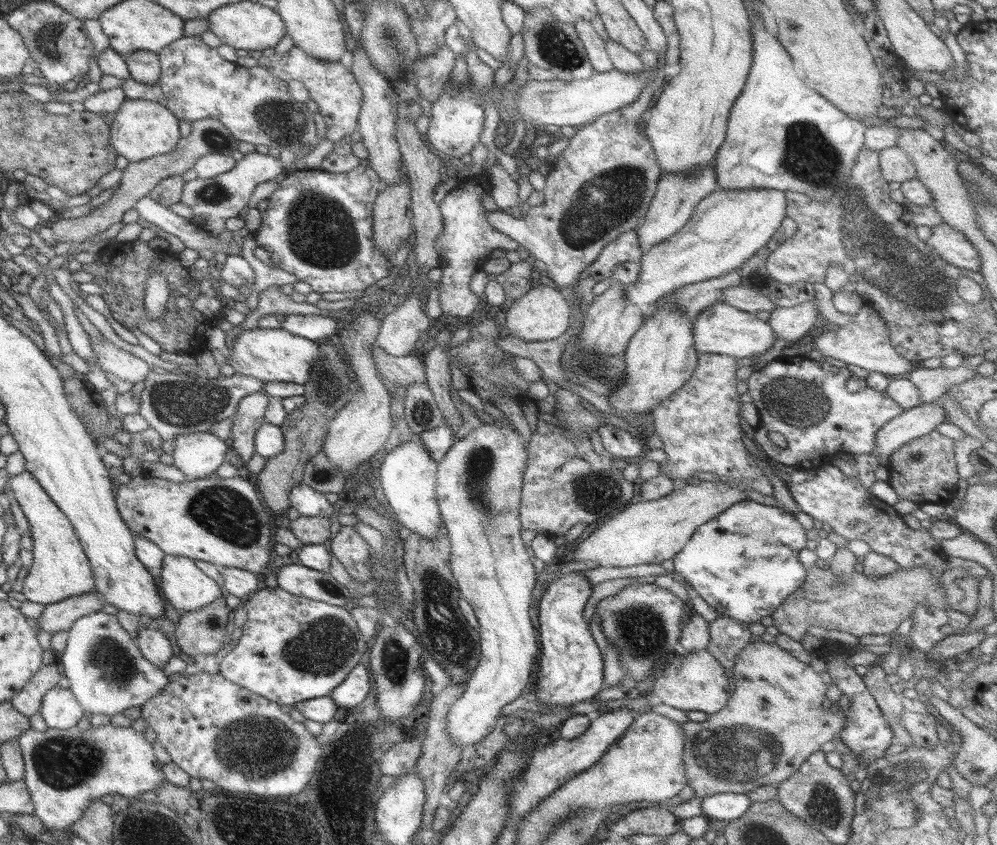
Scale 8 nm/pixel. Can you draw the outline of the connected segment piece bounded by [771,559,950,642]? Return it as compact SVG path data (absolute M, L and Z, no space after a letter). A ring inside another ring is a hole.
M819 559L807 566L806 581L771 615L774 627L781 634L801 642L808 627L822 627L851 634L854 637L868 635L889 636L896 632L900 623L910 617L917 606L928 604L937 610L949 610L942 580L934 579L925 567L897 570L878 579L864 577L860 570L846 582L835 580L829 569L829 561Z

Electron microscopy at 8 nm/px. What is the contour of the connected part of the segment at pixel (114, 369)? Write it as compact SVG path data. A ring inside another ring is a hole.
M100 337L100 340L90 338L90 345L98 367L107 374L114 374L117 379L124 382L132 382L132 384L142 382L151 371L152 367L146 362L112 344L105 337Z

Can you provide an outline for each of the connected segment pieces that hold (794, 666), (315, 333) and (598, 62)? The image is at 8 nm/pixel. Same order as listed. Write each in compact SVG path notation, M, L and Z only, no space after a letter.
M755 638L738 653L732 674L734 692L729 694L724 708L703 722L680 723L684 732L687 785L700 798L720 793L747 794L754 788L777 786L792 776L811 754L838 737L848 722L847 716L837 707L827 710L822 706L828 686L820 673L776 643Z
M290 315L281 323L281 328L308 340L336 337L338 319L321 315Z
M580 20L576 22L575 30L583 47L586 56L590 60L591 67L596 73L606 73L613 69L612 61L605 49L605 41L594 31L590 20Z

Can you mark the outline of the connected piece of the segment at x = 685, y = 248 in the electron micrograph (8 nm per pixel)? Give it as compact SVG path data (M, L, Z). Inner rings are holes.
M716 188L696 206L688 223L670 238L647 248L640 257L640 275L636 283L624 285L624 296L628 304L645 307L656 303L662 296L679 289L682 285L691 285L702 280L710 280L722 274L728 274L744 264L758 249L770 242L770 237L780 229L787 219L786 194L770 188L748 188L748 190L722 190Z

